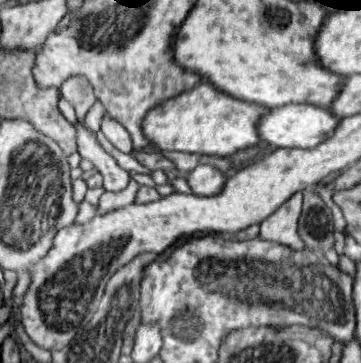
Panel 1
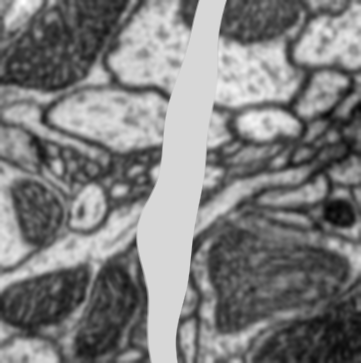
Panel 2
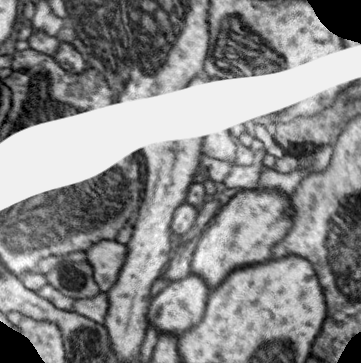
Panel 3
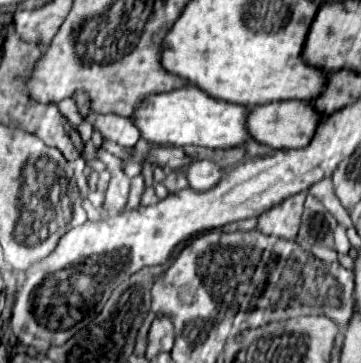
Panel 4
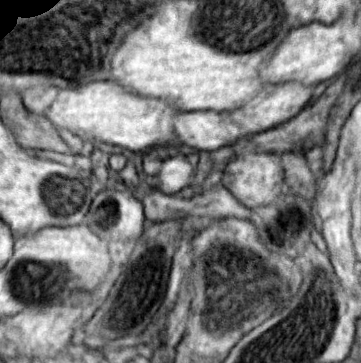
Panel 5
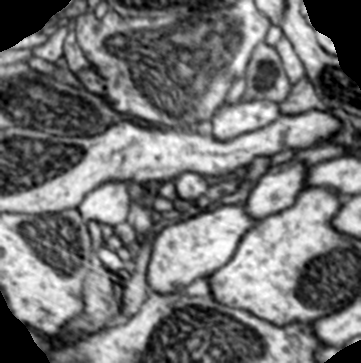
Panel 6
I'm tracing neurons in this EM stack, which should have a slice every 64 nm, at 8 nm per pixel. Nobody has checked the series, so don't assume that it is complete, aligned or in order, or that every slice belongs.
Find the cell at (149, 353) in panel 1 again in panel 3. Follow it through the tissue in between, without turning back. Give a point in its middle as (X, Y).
(69, 59)

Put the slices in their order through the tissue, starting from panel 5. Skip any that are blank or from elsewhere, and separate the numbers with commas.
5, 2, 6, 3, 4, 1

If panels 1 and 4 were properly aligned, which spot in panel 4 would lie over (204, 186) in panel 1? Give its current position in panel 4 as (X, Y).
(207, 181)

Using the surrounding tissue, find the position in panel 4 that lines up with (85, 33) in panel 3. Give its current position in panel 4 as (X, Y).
(132, 332)

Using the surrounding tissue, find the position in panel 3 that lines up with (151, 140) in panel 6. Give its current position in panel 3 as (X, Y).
(156, 175)

